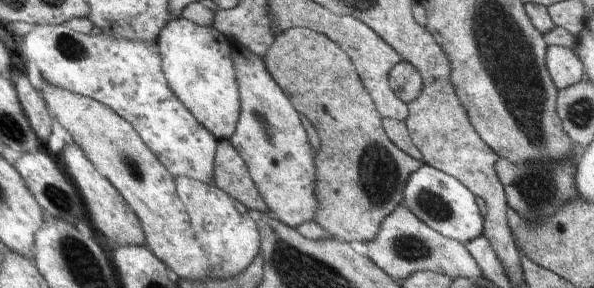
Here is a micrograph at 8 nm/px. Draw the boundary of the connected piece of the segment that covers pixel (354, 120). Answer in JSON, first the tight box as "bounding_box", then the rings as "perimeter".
{"bounding_box":[263,27,424,243],"perimeter":[[[296,27],[278,33],[263,61],[292,106],[301,116],[308,118],[319,136],[320,146],[314,157],[317,178],[315,221],[328,234],[345,243],[374,240],[382,220],[403,199],[410,175],[424,165],[422,153],[411,141],[405,121],[381,118],[350,57],[334,41],[319,32]]]}

